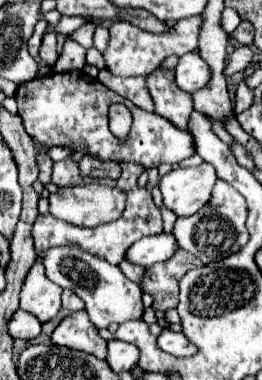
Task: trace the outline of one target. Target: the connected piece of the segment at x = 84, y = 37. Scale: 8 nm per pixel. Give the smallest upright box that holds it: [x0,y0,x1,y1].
[69,23,97,49]

